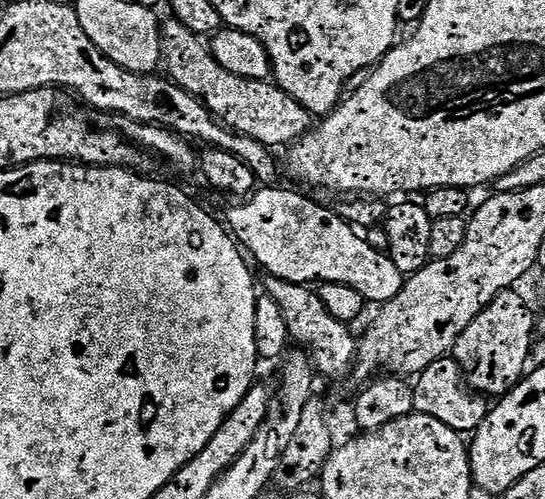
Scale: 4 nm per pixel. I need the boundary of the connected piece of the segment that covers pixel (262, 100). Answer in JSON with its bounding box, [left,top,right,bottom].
[161,21,314,148]

